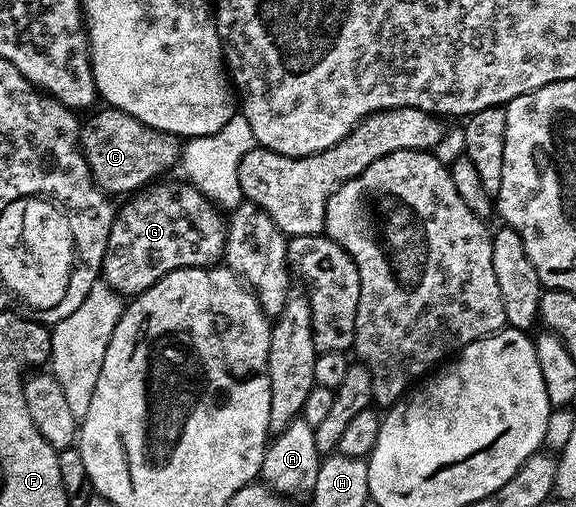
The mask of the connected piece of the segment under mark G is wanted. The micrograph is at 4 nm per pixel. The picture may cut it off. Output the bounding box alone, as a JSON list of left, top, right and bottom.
[101,181,227,297]

